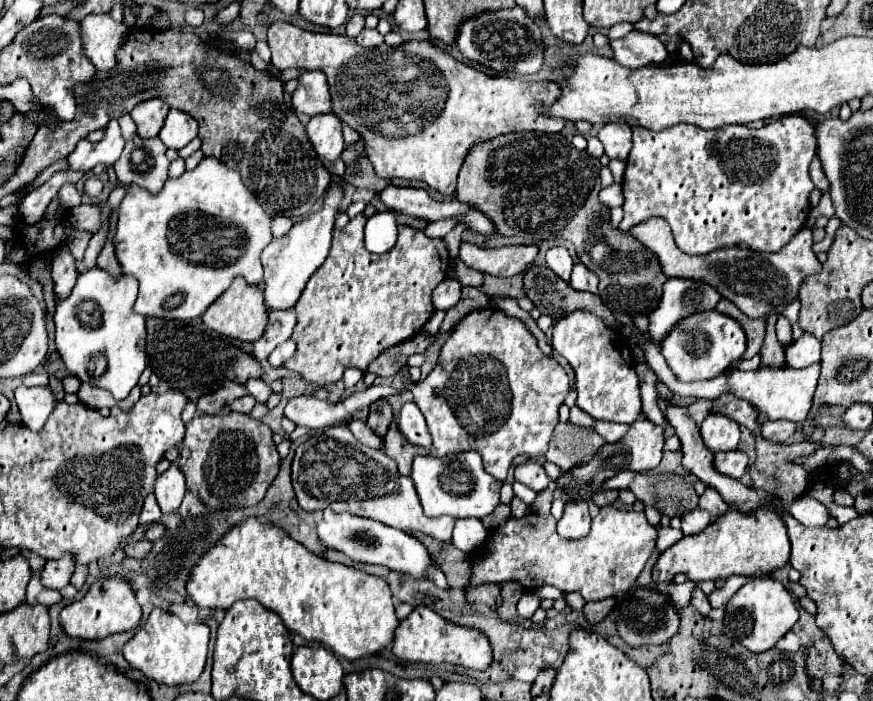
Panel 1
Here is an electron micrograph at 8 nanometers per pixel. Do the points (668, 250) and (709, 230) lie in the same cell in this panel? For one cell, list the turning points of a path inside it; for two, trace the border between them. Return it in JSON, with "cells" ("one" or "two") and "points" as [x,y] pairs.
{"cells":"two","points":[[628,232],[637,224],[653,218],[662,218],[670,224],[678,247],[681,247],[682,251],[690,255],[710,253],[714,249],[738,246]]}

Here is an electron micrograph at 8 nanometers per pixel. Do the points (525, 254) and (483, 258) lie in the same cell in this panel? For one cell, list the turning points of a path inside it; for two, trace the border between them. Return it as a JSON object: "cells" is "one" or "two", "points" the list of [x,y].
{"cells":"one","points":[[504,260]]}

